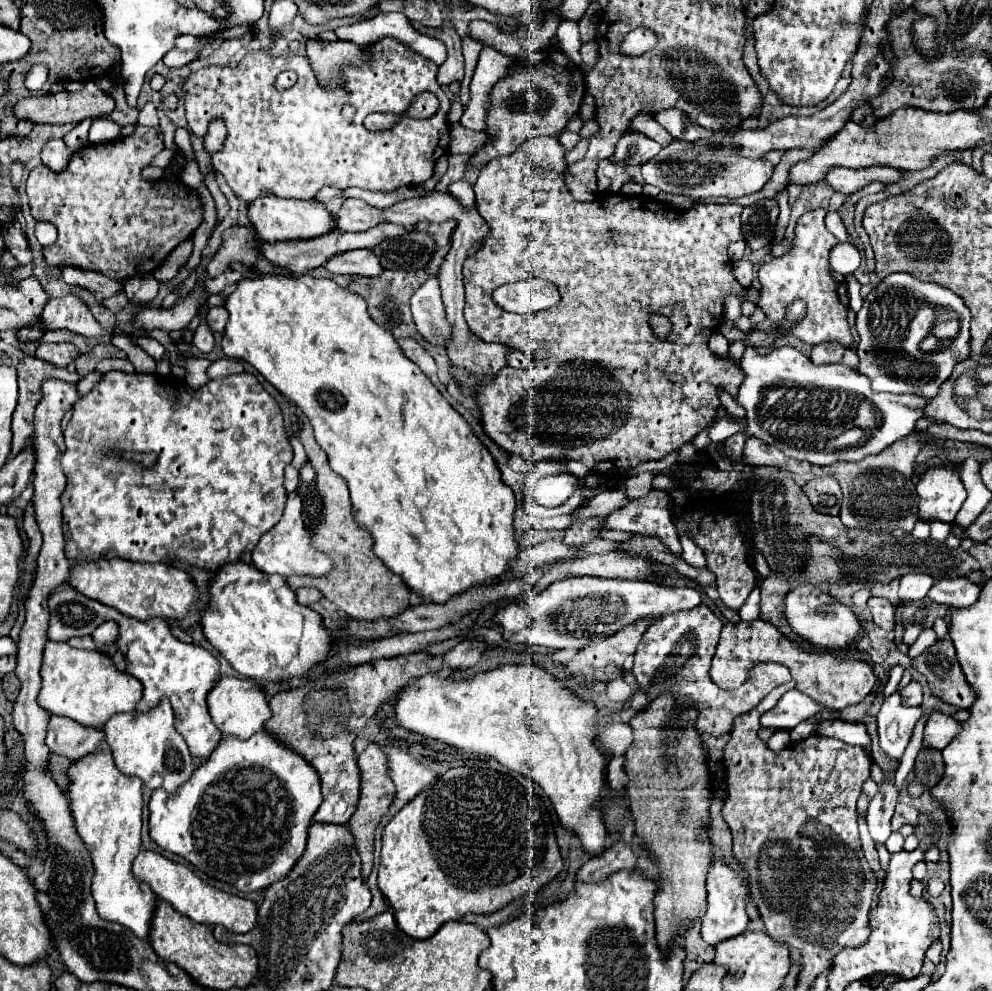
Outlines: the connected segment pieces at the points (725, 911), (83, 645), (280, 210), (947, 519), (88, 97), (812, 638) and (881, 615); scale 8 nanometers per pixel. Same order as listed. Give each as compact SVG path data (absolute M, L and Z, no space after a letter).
M721 857L713 859L713 865L709 869L707 875L707 911L703 915L703 939L707 945L717 945L725 939L737 937L747 929L749 917L745 911L745 899L749 897L749 889L747 889L747 873L743 869L739 869L737 873L725 865L725 861Z
M91 636L73 637L67 643L80 649L97 650L97 646Z
M261 195L247 205L247 217L257 235L269 243L291 239L313 239L333 231L335 217L315 199L279 199L277 195Z
M937 465L931 467L917 483L917 495L921 521L953 523L967 493L951 465Z
M93 81L83 83L83 89L77 93L61 91L57 95L43 95L43 97L27 97L19 99L13 107L13 113L17 119L27 119L31 123L51 123L51 125L63 125L63 123L81 123L83 119L89 117L99 117L99 115L109 115L115 109L115 101L111 95L103 93Z
M801 583L793 591L789 591L789 595L785 597L785 619L793 633L801 635L805 641L819 649L849 649L863 635L863 627L857 615L835 597L831 597L825 589L811 583Z
M871 597L869 599L869 609L873 615L873 623L885 631L893 631L895 627L895 609L889 599L879 599Z

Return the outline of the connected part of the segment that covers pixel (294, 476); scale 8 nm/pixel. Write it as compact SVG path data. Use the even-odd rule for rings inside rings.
M285 467L285 489L287 493L297 491L299 485L299 471L295 467Z

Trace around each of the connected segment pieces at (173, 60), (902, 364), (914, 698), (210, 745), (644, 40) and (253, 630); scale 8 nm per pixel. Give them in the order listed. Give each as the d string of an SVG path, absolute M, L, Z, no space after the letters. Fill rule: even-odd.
M173 47L173 49L171 49L171 51L162 58L162 61L165 63L165 67L169 67L169 69L179 69L179 67L183 67L183 65L187 65L187 63L195 61L195 59L199 57L199 53L201 53L201 49L181 51L181 49Z
M909 273L887 275L867 295L861 311L857 313L857 355L861 359L857 371L871 379L871 387L875 391L913 393L933 399L939 393L939 387L951 377L953 367L971 357L969 323L971 313L965 301L943 285L919 281ZM939 319L957 319L959 331L953 339L945 339L935 353L923 353L919 345L933 333Z
M909 683L907 687L901 689L901 697L903 697L903 705L907 705L907 707L921 705L921 685Z
M145 619L143 623L137 621L137 649L139 641L143 645L143 653L129 653L129 669L125 669L125 673L139 679L143 685L143 697L137 703L137 711L149 711L163 697L167 697L175 711L175 727L185 737L191 755L207 759L221 741L221 731L215 727L207 711L207 693L219 677L219 661L207 649L175 639L165 619Z
M637 27L633 29L633 39L627 37L623 39L623 43L619 45L619 52L623 55L629 55L629 57L635 57L635 55L641 55L645 53L647 49L655 47L657 43L657 35L645 27Z
M239 561L223 565L209 585L211 599L199 621L203 635L243 677L261 683L305 679L313 665L335 653L321 615L299 605L285 581Z

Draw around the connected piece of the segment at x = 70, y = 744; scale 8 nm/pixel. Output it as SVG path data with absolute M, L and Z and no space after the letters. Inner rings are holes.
M51 715L45 743L51 753L63 755L67 759L81 759L83 755L89 755L97 749L97 745L103 739L103 731L83 727L73 719Z

